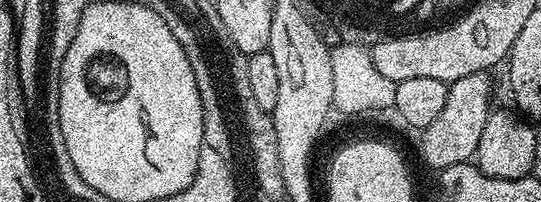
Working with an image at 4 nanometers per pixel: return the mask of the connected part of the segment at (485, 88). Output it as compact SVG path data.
M488 72L466 74L466 78L458 78L448 84L446 106L430 126L422 130L424 136L420 140L420 152L424 160L435 170L443 170L450 166L467 164L475 157L482 139L482 132L492 104L492 80Z

